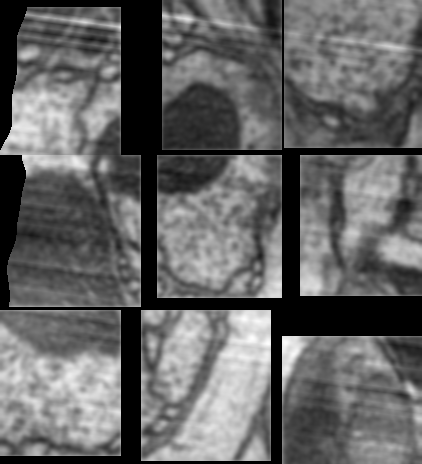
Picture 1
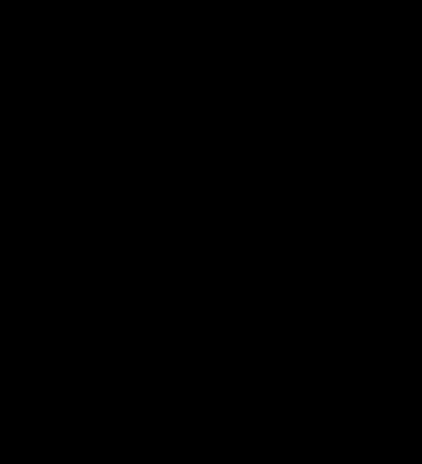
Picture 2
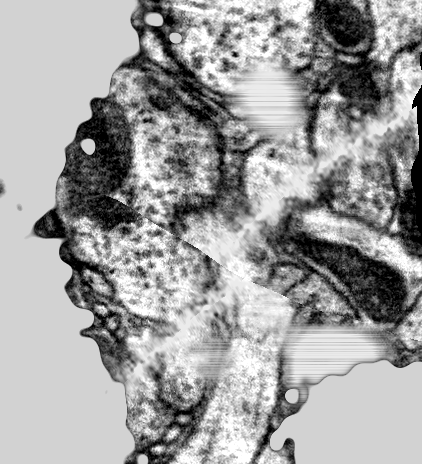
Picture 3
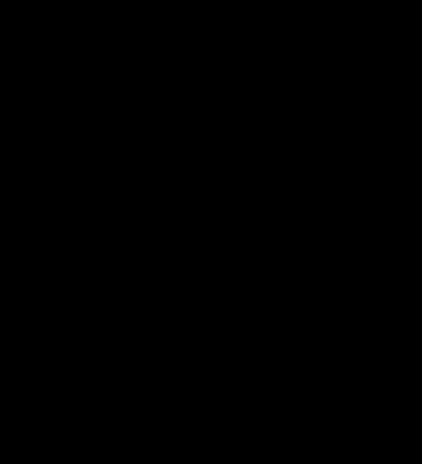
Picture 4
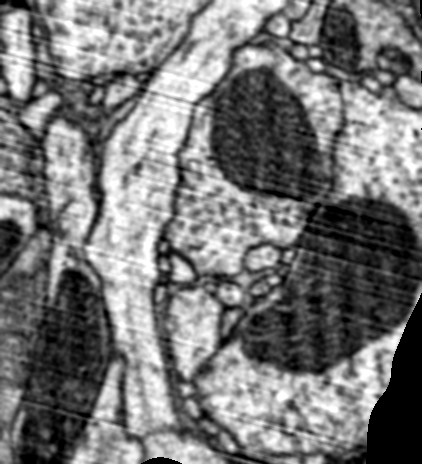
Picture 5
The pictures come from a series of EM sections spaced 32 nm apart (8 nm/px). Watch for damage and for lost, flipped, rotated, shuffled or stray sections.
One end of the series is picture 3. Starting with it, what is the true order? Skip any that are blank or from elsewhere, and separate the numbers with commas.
3, 1, 5

